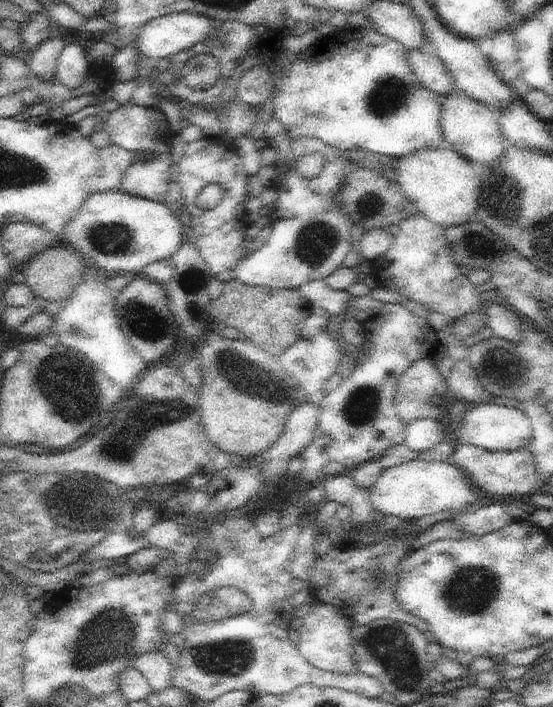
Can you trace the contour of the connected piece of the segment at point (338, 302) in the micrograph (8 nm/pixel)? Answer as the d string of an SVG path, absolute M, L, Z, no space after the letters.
M311 280L307 284L301 284L297 290L313 308L325 310L331 318L341 316L343 310L347 310L353 300L353 296L347 290L333 290L321 280Z

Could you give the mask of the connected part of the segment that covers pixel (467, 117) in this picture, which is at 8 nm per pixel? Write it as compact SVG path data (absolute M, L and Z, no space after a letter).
M451 92L445 96L445 100L441 104L439 124L441 124L445 146L449 146L451 150L455 150L463 158L467 158L471 164L487 166L505 154L507 142L501 134L501 126L497 122L497 118L483 104L465 96L463 92Z

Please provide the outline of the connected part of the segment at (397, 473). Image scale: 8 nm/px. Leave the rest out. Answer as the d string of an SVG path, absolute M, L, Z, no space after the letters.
M411 460L401 466L391 466L379 474L369 488L369 498L375 510L383 516L397 516L403 520L419 520L439 512L463 512L467 506L479 502L483 494L467 480L467 476L447 462Z

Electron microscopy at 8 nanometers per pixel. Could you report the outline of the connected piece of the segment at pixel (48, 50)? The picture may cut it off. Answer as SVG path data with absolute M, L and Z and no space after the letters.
M53 36L49 40L43 40L39 46L35 46L35 50L31 52L29 68L39 80L57 82L55 70L57 70L57 58L59 58L63 46L65 44L63 44L61 36Z

